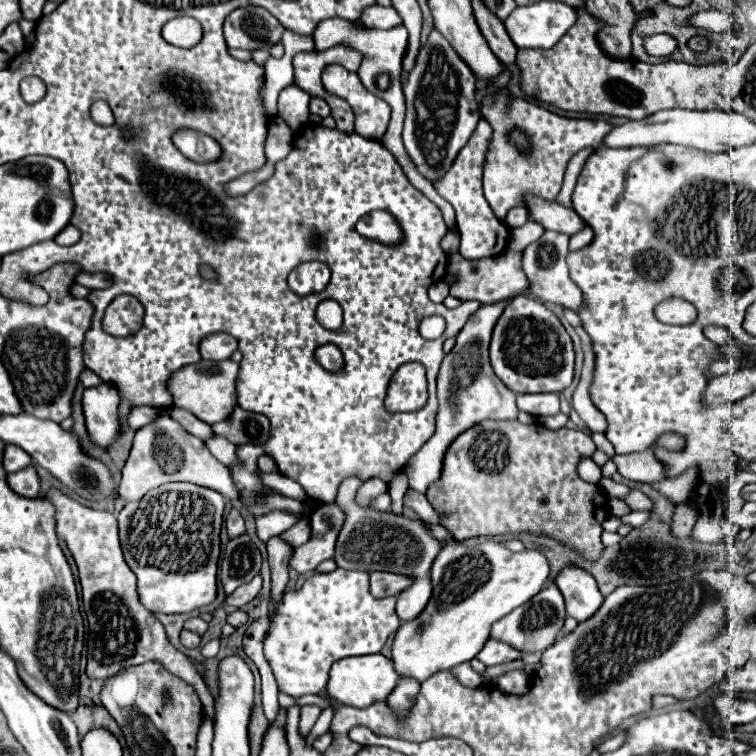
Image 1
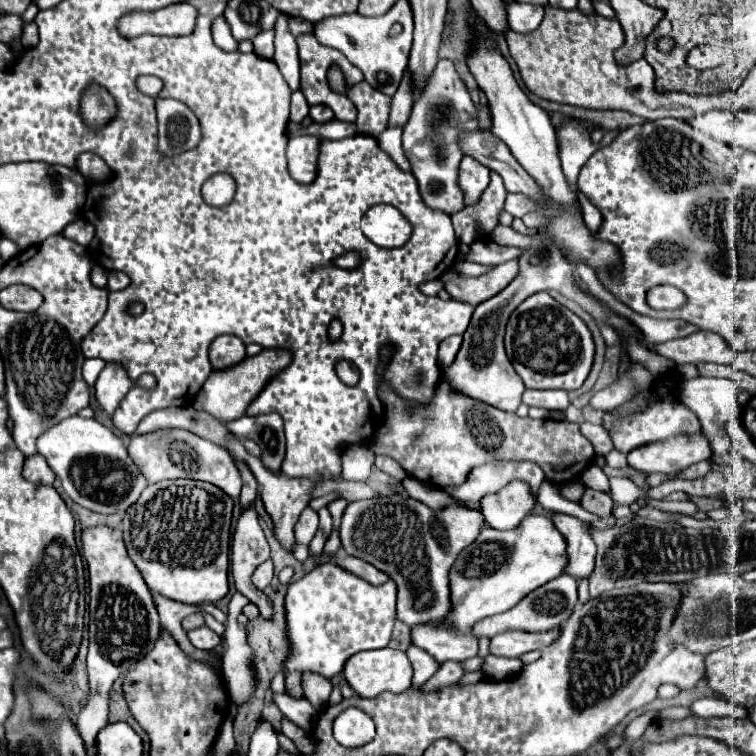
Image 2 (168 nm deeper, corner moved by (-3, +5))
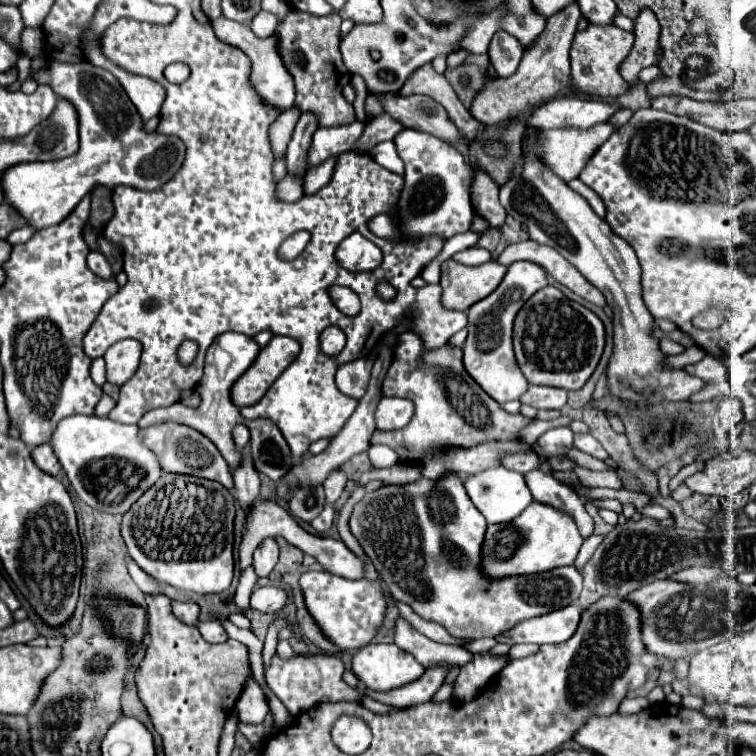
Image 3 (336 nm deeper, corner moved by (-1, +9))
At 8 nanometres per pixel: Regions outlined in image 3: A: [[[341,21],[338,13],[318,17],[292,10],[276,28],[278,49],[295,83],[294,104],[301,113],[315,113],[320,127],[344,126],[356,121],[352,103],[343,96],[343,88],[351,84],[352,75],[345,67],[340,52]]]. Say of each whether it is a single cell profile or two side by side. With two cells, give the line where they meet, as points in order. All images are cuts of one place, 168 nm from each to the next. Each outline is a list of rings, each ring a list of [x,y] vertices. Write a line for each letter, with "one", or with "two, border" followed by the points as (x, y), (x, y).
A: one

